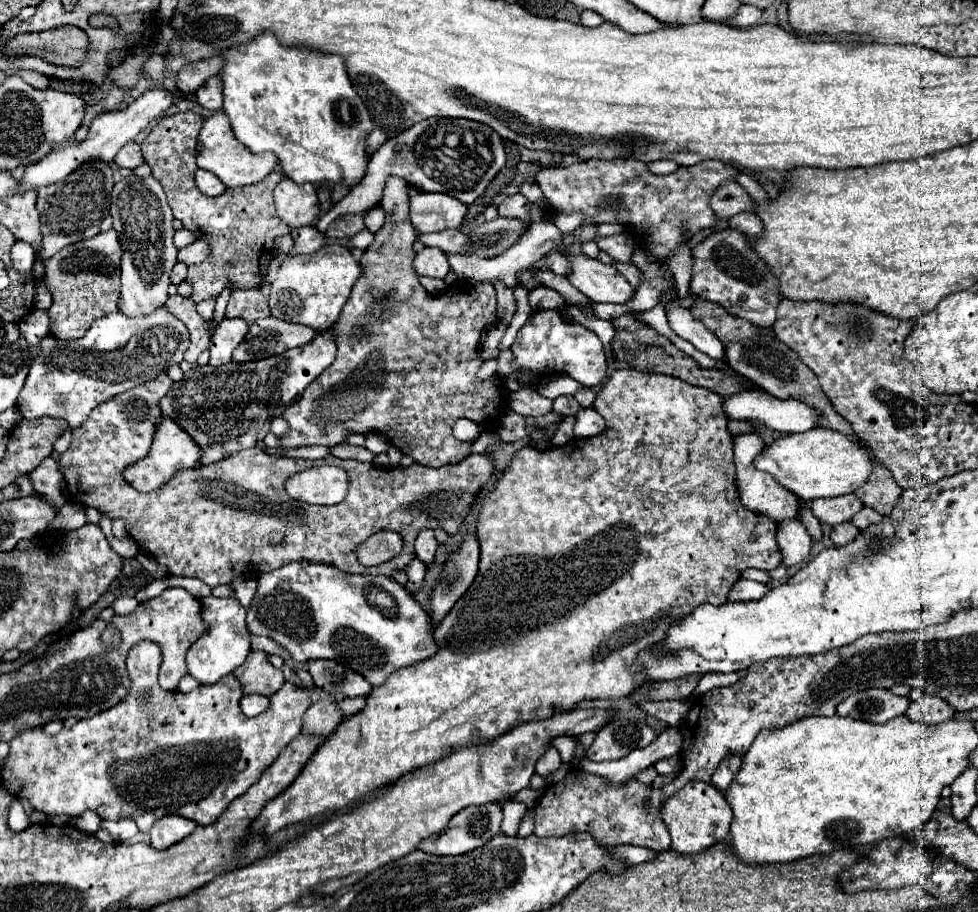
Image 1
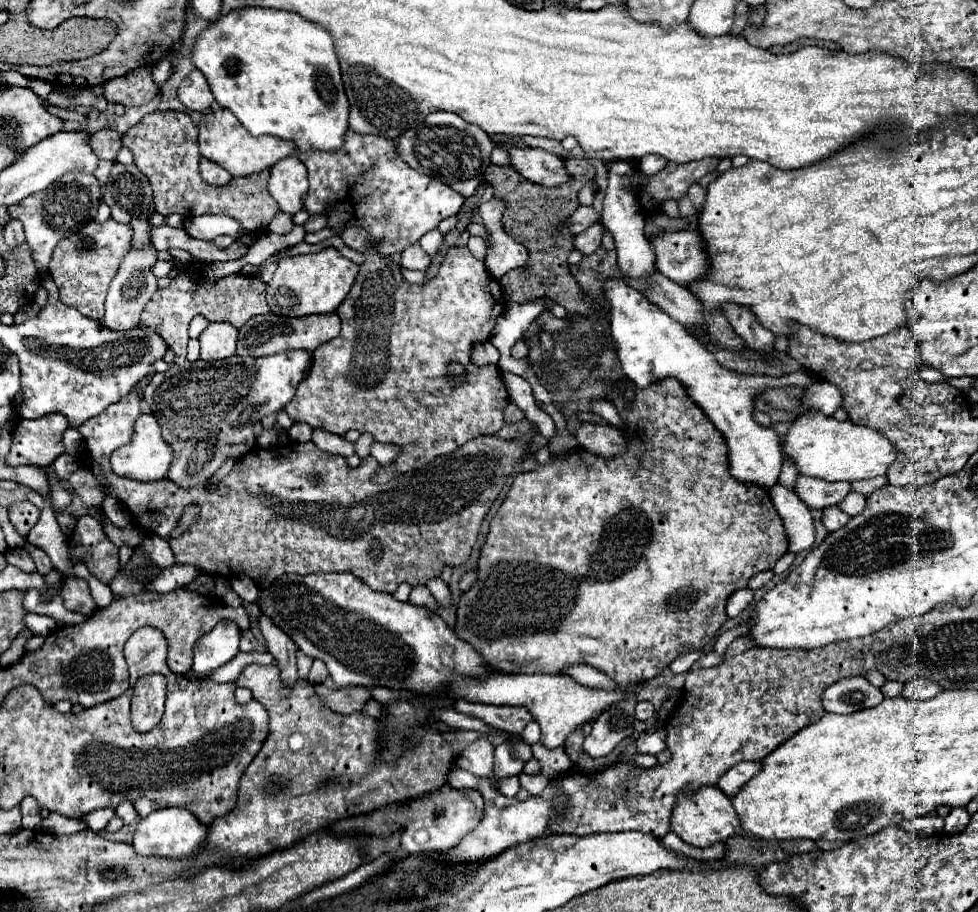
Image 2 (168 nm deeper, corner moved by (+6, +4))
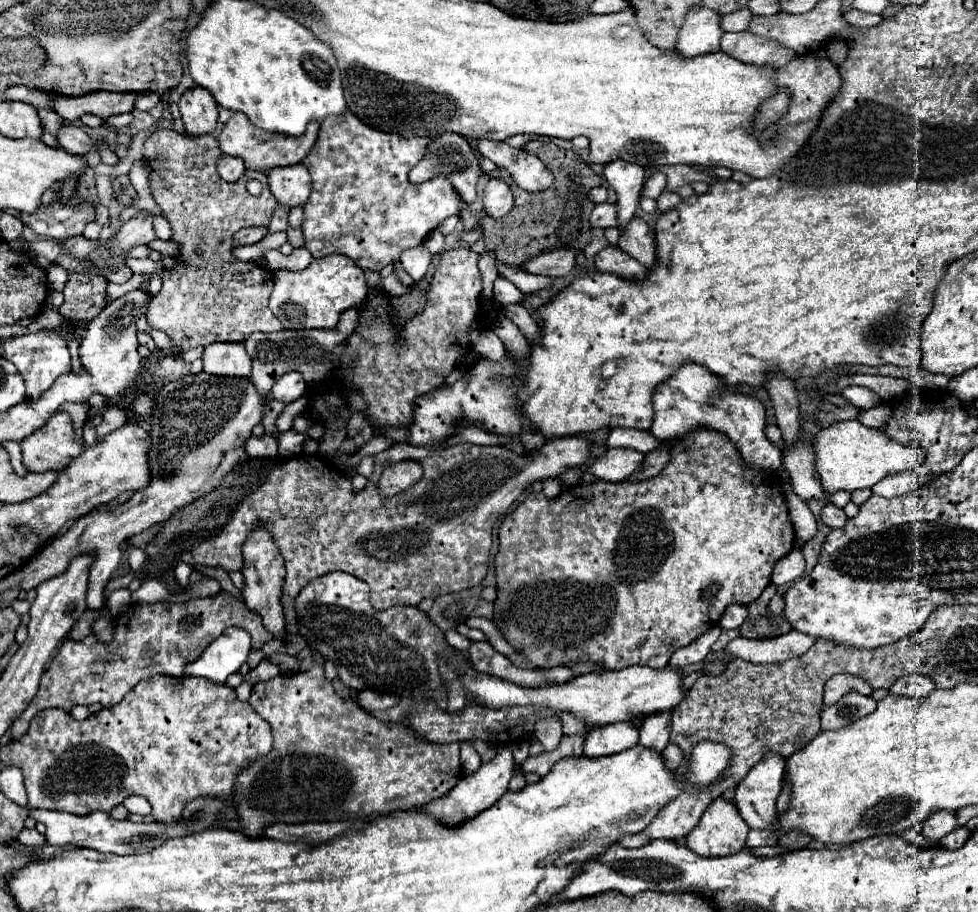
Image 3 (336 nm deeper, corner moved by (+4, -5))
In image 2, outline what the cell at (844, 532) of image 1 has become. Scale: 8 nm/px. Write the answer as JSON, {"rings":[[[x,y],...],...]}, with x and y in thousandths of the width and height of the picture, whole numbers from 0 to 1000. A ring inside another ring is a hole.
{"rings":[[[856,555],[844,557],[842,559],[842,577],[846,583],[854,583],[858,579],[862,579],[868,572],[868,566],[864,561],[860,561]]]}

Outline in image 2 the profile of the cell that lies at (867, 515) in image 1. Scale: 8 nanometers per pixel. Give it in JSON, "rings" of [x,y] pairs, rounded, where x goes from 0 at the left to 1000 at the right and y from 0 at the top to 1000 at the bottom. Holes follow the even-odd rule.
{"rings":[[[868,539],[866,546],[858,553],[858,557],[860,557],[864,564],[868,564],[868,566],[880,564],[880,561],[884,559],[884,555],[887,555],[887,548],[884,548],[880,542],[872,542],[872,539]]]}

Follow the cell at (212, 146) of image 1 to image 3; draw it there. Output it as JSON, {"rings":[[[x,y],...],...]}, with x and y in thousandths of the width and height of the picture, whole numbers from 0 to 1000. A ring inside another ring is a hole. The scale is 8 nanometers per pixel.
{"rings":[[[240,124],[228,139],[226,148],[224,148],[224,161],[228,168],[232,170],[244,170],[251,177],[253,185],[279,185],[279,183],[291,183],[291,181],[302,181],[308,179],[310,172],[318,166],[318,161],[324,155],[324,146],[326,146],[328,135],[320,133],[314,137],[310,148],[289,148],[289,146],[277,146],[277,144],[269,144],[269,141],[261,141],[259,135],[253,130],[253,126],[248,124]]]}

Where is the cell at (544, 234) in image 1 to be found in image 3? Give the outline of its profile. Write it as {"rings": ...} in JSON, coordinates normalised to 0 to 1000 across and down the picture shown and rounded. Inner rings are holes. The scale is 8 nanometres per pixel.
{"rings":[[[612,223],[604,234],[604,249],[629,249],[631,247],[631,225],[629,223]]]}

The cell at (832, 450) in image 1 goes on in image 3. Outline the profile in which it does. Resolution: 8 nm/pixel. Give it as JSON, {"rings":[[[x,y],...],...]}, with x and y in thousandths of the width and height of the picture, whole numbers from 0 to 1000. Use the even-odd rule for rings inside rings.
{"rings":[[[878,462],[854,464],[846,470],[839,470],[833,477],[831,492],[835,497],[835,516],[839,521],[839,532],[844,541],[856,538],[876,538],[893,534],[903,523],[938,514],[946,505],[946,495],[936,488],[923,488],[907,479],[901,470],[891,470]]]}

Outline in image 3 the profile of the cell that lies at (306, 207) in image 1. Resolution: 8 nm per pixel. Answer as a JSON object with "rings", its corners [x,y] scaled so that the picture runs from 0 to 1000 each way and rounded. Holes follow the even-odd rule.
{"rings":[[[310,179],[296,181],[296,183],[281,183],[273,188],[277,212],[285,223],[296,227],[312,225],[318,212],[318,192]]]}

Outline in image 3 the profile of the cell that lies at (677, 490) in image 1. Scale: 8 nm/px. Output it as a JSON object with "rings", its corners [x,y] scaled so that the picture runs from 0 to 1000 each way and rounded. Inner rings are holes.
{"rings":[[[713,470],[700,479],[694,481],[696,486],[690,486],[686,490],[686,505],[684,510],[668,525],[662,525],[662,527],[655,527],[655,530],[643,530],[643,527],[635,527],[635,530],[621,530],[621,527],[610,527],[606,532],[586,532],[582,536],[578,536],[578,541],[574,541],[570,547],[559,547],[555,541],[541,541],[539,547],[535,552],[531,552],[531,556],[518,565],[510,578],[510,606],[506,611],[506,620],[508,620],[508,657],[506,657],[506,685],[508,690],[514,694],[514,698],[518,703],[527,703],[527,712],[531,712],[539,723],[543,723],[547,729],[553,729],[553,731],[570,731],[570,729],[576,729],[580,725],[610,725],[610,727],[617,727],[619,734],[639,734],[639,731],[645,731],[645,729],[662,729],[662,731],[668,731],[668,734],[676,734],[684,727],[684,720],[688,718],[688,714],[692,714],[694,709],[700,709],[704,705],[709,705],[715,696],[719,696],[723,690],[725,690],[725,679],[727,679],[727,685],[733,685],[735,683],[735,677],[739,674],[741,666],[747,663],[747,661],[768,661],[772,659],[778,648],[788,639],[788,628],[790,628],[790,620],[803,611],[809,602],[811,602],[811,589],[813,589],[813,582],[811,582],[811,573],[809,573],[809,567],[807,567],[807,558],[805,558],[805,549],[803,549],[803,541],[801,541],[801,534],[799,534],[799,521],[797,516],[782,516],[782,514],[772,514],[772,512],[766,512],[756,492],[752,490],[752,486],[739,477],[739,475],[733,475],[733,473],[727,473],[727,470]]]}

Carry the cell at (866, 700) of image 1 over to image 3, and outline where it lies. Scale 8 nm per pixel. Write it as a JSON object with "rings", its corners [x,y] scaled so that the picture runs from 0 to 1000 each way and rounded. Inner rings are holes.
{"rings":[[[864,762],[858,771],[844,775],[839,782],[839,802],[856,802],[862,799],[876,788],[893,782],[897,771],[884,762]]]}

